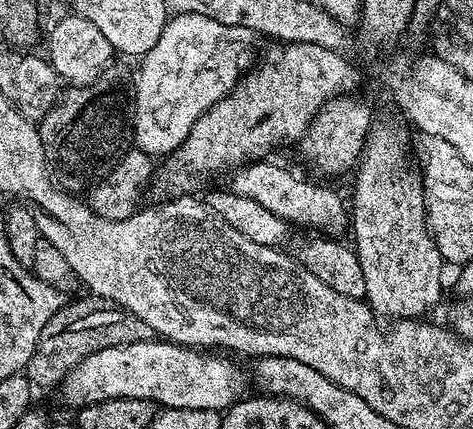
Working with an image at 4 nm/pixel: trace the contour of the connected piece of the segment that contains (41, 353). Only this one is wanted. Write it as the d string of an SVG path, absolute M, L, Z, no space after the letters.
M113 305L98 306L102 307L88 312L87 315L76 316L67 327L65 310L56 312L48 321L48 325L44 325L40 341L36 345L36 353L32 353L32 361L28 361L24 372L35 388L57 388L62 378L72 369L76 369L76 365L84 361L84 357L92 357L92 353L100 353L100 349L147 343L149 339L155 338L153 329L144 325L144 321L140 321L140 317L136 317L131 311L123 311Z

